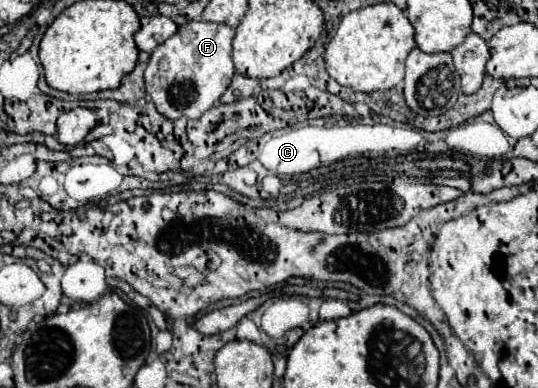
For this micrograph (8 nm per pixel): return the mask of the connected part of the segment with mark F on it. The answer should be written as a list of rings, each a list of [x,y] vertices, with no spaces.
[[[194,18],[178,28],[178,32],[162,42],[150,56],[144,72],[146,94],[166,118],[200,118],[230,86],[236,72],[232,64],[234,30],[228,24],[204,22]]]

